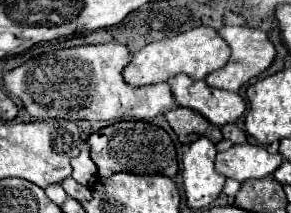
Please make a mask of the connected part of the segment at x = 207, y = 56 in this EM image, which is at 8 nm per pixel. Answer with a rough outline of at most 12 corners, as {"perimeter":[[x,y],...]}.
{"perimeter":[[207,26],[151,42],[133,54],[131,86],[175,74],[205,78],[231,48]]}

